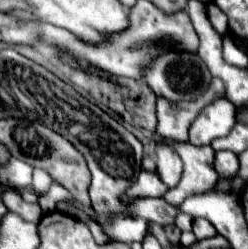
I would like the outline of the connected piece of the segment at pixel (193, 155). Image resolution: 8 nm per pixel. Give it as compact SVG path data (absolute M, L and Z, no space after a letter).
M173 144L177 154L181 156L184 170L178 185L169 189L164 198L173 206L179 206L187 196L195 194L207 194L213 192L213 188L219 184L221 176L213 168L215 152L211 146L205 148L193 148L193 144Z

